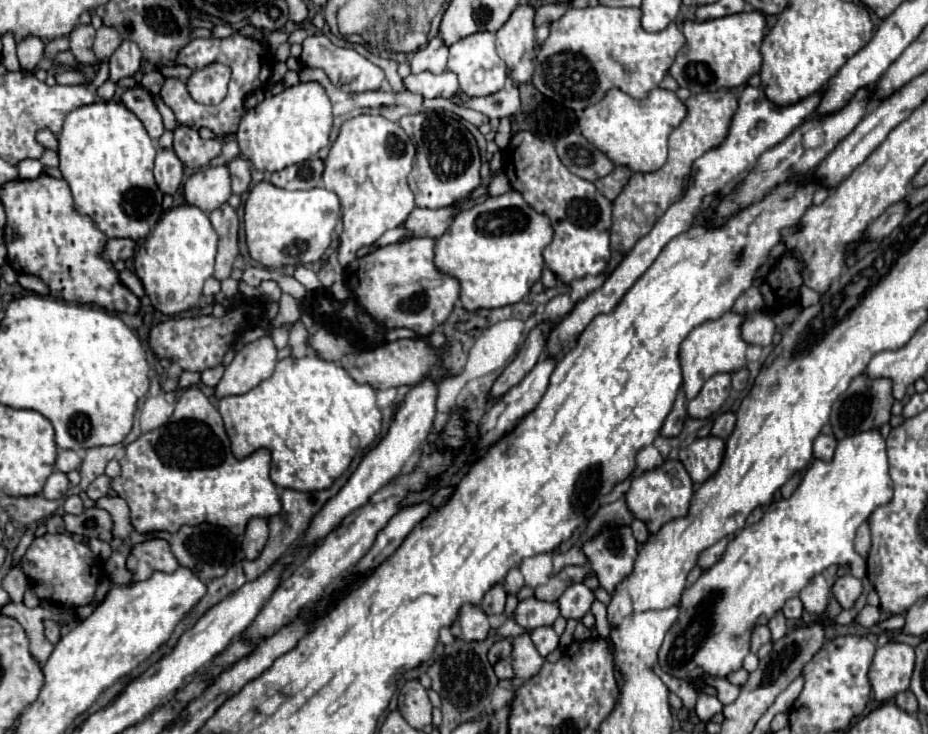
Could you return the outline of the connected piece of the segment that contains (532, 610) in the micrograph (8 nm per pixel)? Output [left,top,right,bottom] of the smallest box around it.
[513,597,559,631]

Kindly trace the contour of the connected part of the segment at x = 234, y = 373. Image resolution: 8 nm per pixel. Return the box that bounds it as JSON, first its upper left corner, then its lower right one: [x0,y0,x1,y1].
[215,337,277,399]

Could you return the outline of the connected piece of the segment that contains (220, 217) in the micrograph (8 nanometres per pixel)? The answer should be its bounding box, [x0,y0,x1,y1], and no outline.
[209,203,239,281]

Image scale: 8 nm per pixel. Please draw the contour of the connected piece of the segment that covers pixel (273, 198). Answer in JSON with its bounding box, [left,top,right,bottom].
[245,181,339,269]

